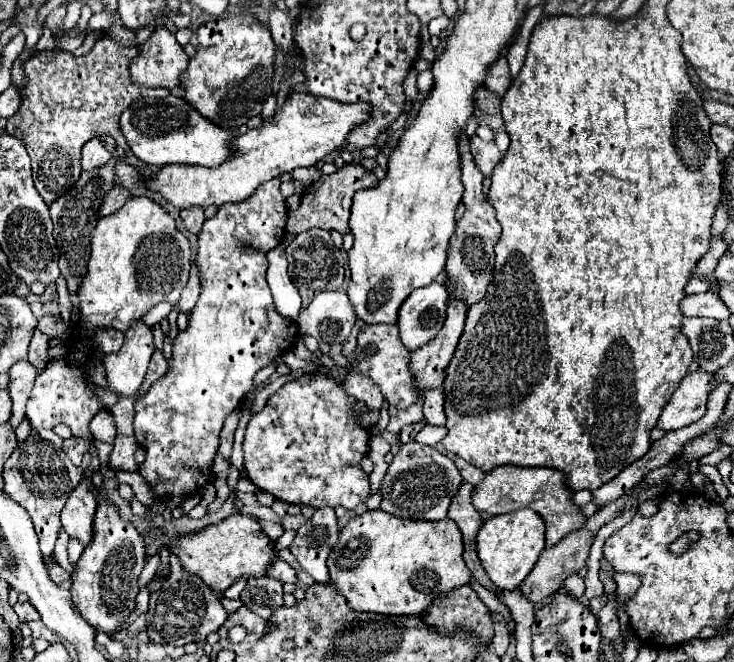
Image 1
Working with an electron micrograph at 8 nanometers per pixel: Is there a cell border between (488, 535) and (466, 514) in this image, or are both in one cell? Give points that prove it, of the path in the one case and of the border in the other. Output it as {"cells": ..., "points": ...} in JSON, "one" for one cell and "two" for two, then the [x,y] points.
{"cells":"two","points":[[485,521],[476,537],[478,557],[490,581],[496,587],[499,587],[499,590]]}

